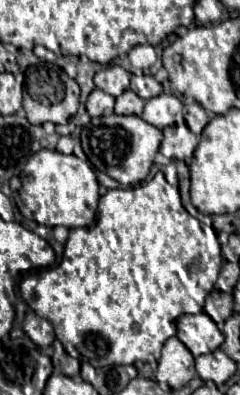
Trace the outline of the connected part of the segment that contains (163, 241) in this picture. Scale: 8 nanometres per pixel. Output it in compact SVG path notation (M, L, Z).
M158 151L155 164L165 164L166 175L158 171L150 181L136 185L136 187L118 187L118 189L110 189L104 197L100 197L98 203L98 215L94 225L90 227L82 227L82 229L70 229L70 237L66 241L64 247L64 257L62 263L56 267L48 267L48 269L34 269L30 271L30 275L20 283L20 293L22 299L28 303L28 307L32 311L36 311L40 317L48 319L52 325L56 325L56 329L62 333L64 339L68 339L82 355L84 361L92 363L94 367L108 367L108 365L132 365L136 361L144 361L144 363L156 363L160 359L160 351L162 345L168 337L176 335L176 319L180 315L186 313L200 313L204 307L204 299L206 295L214 289L214 283L218 279L220 267L222 267L222 255L220 255L220 243L216 233L216 243L208 245L206 241L207 230L196 217L192 217L188 211L184 211L182 206L178 177L176 170L176 159L170 159L162 155Z

